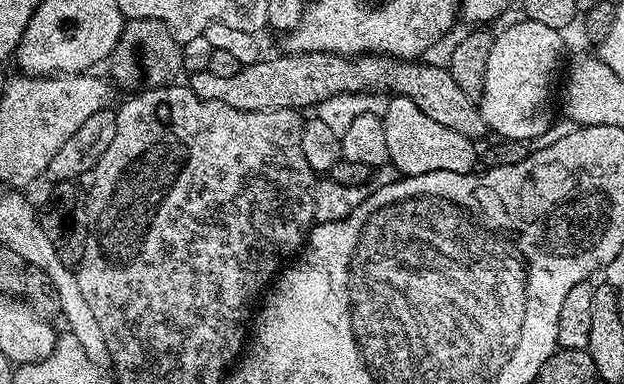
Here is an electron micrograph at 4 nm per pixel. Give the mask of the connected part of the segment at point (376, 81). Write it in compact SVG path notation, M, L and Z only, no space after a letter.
M282 52L279 58L265 58L243 66L236 76L212 76L208 69L198 71L189 75L188 85L204 100L220 100L244 112L268 112L280 108L302 112L305 106L314 108L319 102L341 94L373 92L379 96L397 96L412 100L424 116L432 116L436 124L444 124L444 128L452 128L452 132L460 132L465 138L479 140L487 137L486 121L478 111L478 102L457 86L449 69L444 67L428 66L421 60L390 58L386 54L347 56L328 52Z

